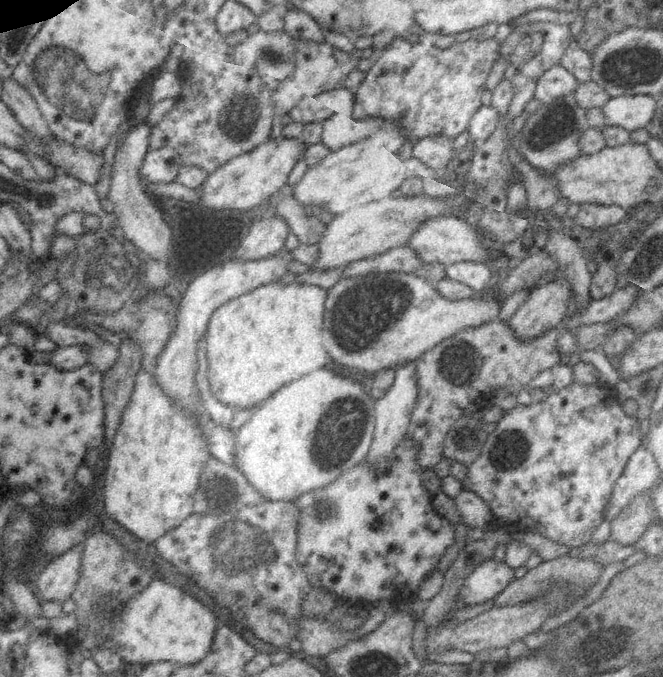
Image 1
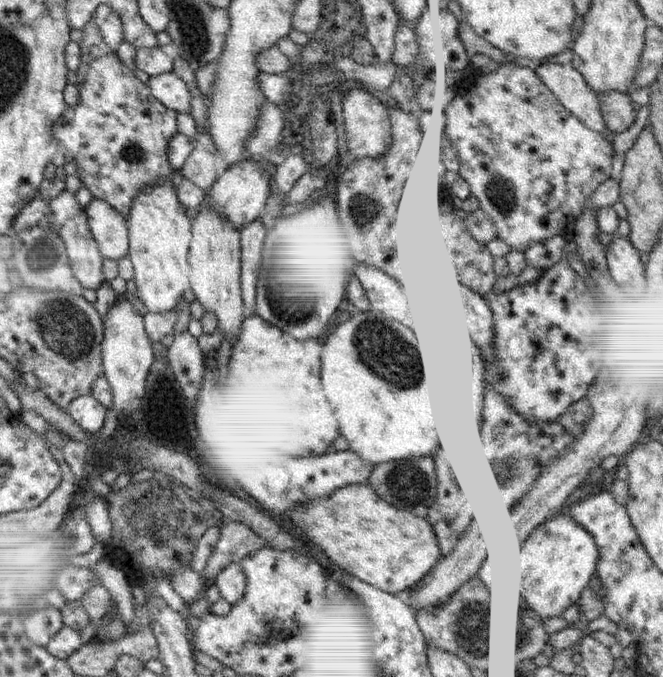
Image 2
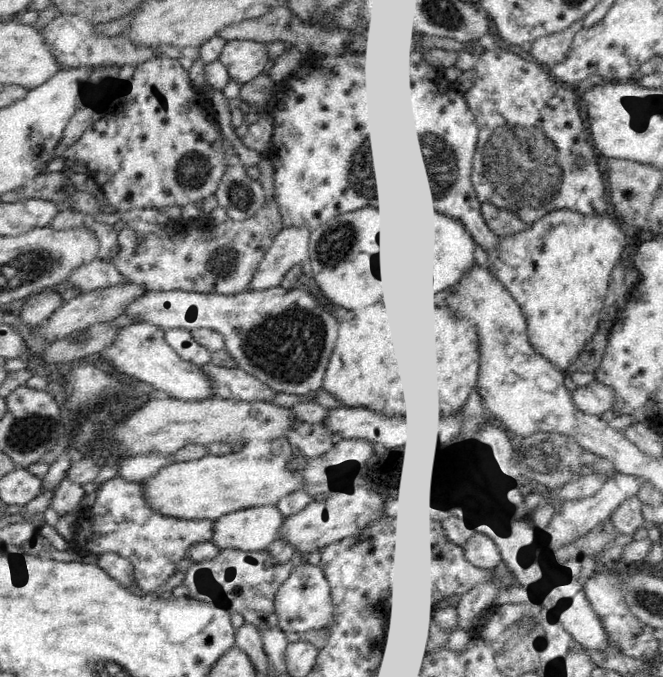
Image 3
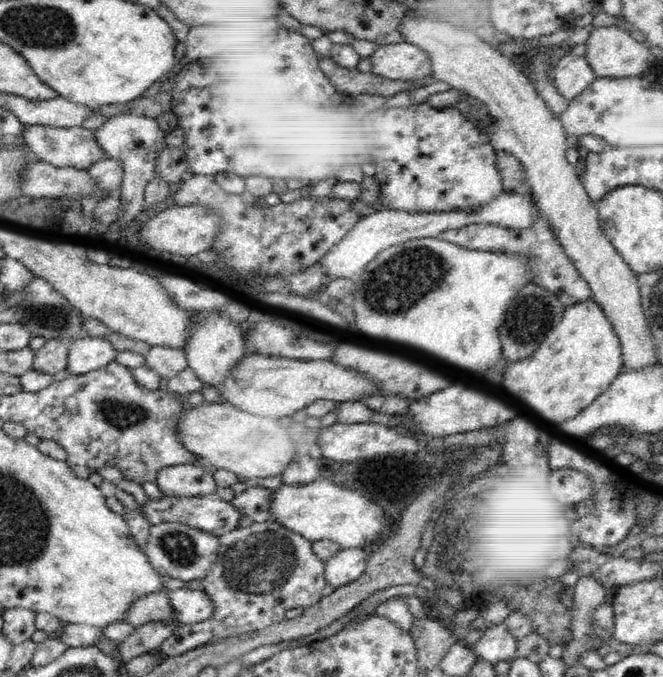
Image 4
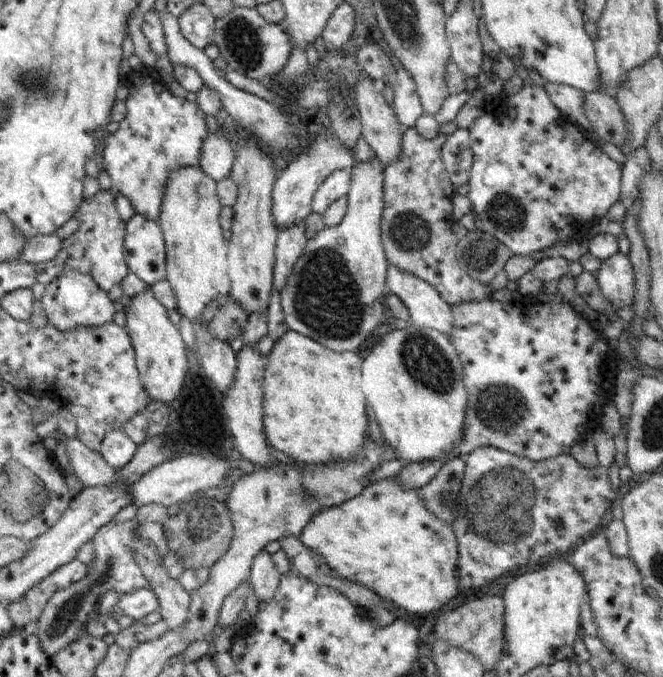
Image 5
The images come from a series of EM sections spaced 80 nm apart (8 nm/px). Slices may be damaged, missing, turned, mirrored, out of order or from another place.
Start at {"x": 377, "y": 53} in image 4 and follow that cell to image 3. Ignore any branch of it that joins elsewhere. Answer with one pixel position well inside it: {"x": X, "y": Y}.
{"x": 242, "y": 59}

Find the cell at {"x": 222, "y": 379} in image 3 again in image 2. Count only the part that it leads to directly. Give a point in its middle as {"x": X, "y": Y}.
{"x": 253, "y": 235}

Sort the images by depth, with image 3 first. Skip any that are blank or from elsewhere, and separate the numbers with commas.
3, 5, 1, 2, 4

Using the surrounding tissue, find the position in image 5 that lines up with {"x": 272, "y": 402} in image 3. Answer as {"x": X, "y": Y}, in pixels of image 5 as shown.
{"x": 272, "y": 272}

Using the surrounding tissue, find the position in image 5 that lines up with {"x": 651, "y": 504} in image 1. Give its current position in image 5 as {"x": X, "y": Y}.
{"x": 606, "y": 103}

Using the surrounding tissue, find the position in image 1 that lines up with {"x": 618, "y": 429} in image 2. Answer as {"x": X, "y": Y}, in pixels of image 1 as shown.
{"x": 321, "y": 634}

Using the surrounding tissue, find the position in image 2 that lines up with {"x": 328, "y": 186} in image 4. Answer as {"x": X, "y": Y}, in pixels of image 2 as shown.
{"x": 491, "y": 252}

